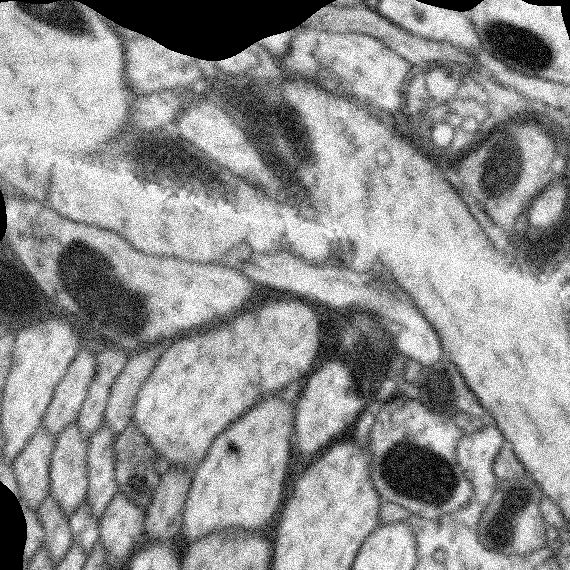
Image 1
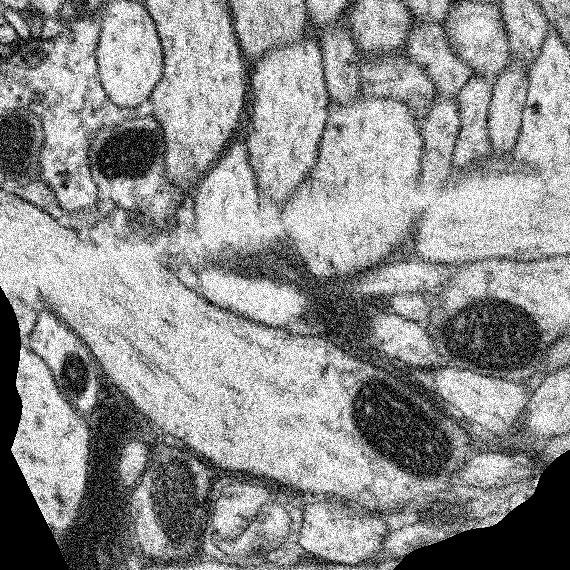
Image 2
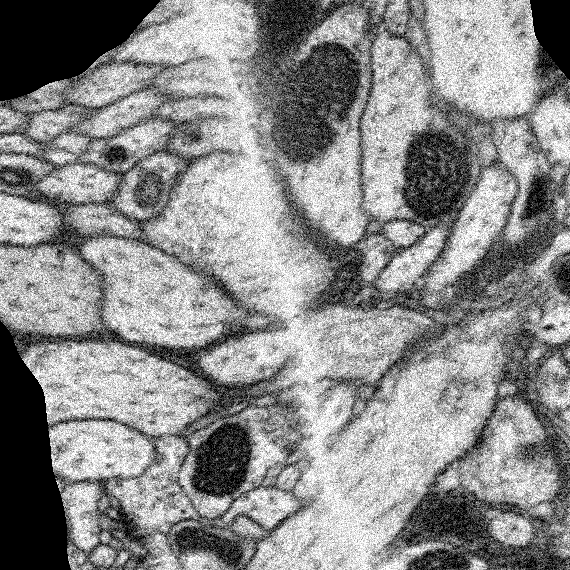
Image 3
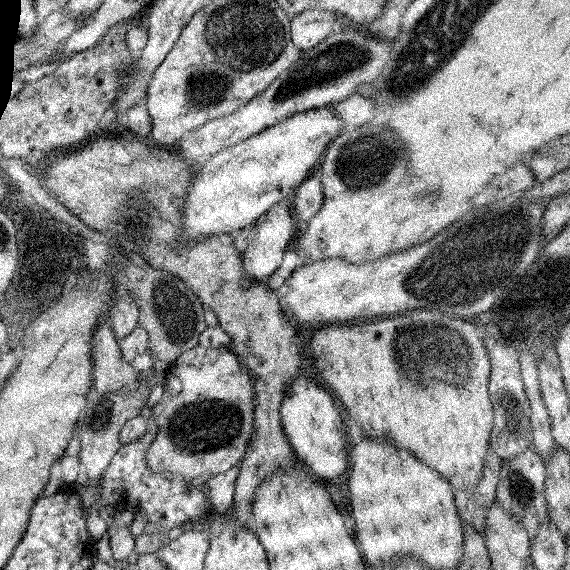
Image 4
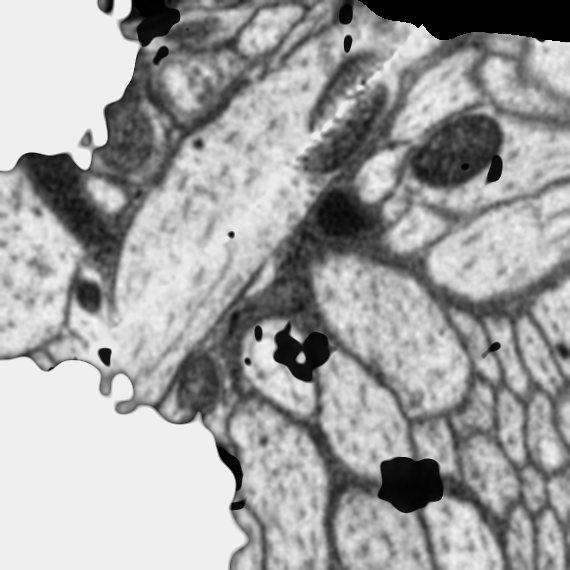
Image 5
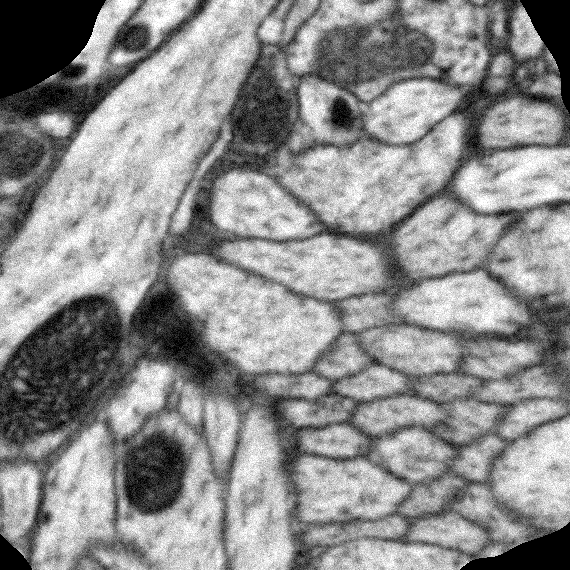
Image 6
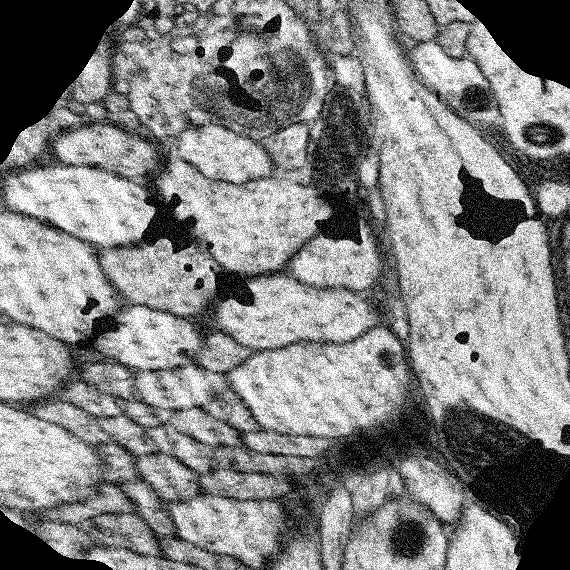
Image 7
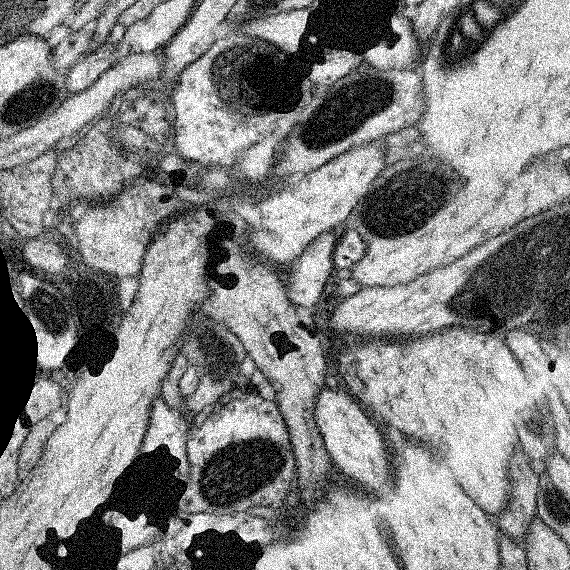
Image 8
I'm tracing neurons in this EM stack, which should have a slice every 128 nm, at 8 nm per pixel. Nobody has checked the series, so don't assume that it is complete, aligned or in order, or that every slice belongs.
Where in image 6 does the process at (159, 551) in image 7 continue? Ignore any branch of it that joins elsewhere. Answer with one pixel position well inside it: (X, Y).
(451, 528)

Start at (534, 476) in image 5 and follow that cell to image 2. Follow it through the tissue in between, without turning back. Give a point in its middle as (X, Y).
(426, 2)

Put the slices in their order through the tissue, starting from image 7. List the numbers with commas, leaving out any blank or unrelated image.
7, 6, 5, 2, 1, 3, 8, 4

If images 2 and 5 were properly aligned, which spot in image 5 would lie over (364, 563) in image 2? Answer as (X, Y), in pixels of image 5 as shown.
(272, 9)

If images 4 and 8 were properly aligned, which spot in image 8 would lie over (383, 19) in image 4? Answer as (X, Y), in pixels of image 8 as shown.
(396, 56)

